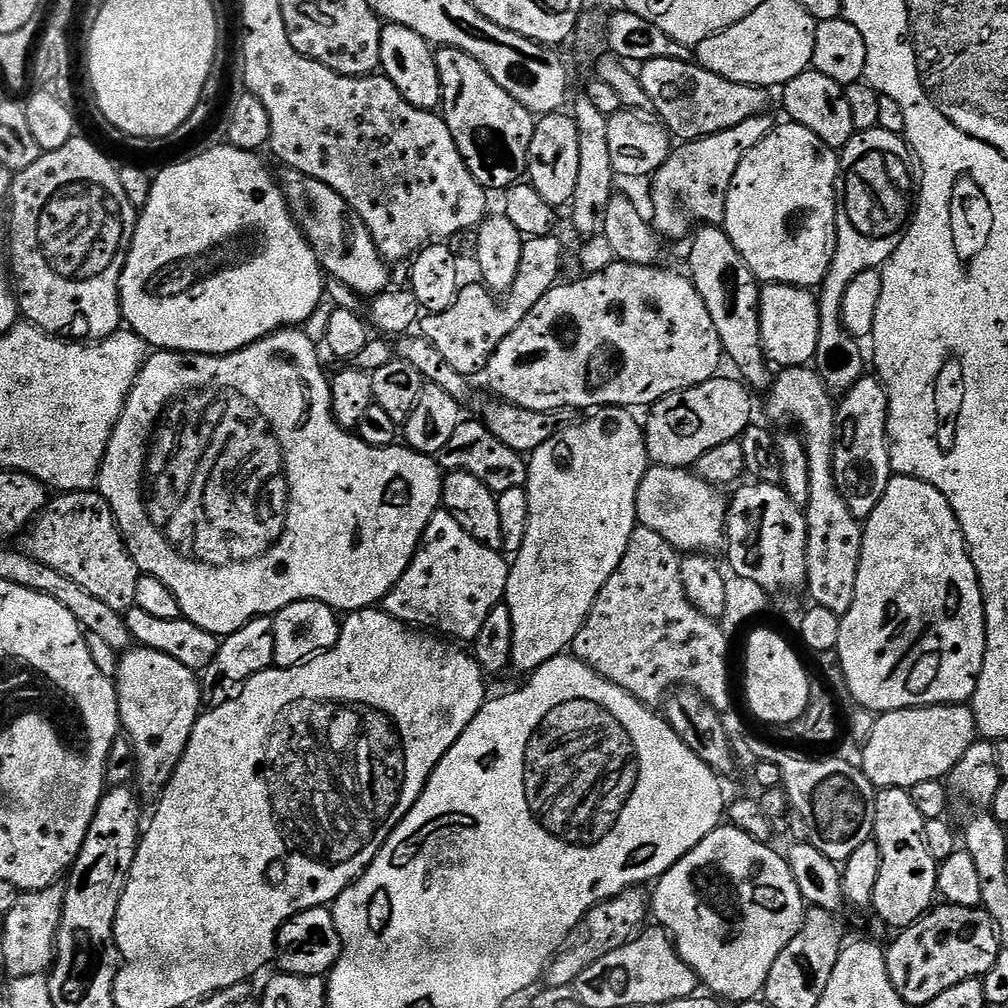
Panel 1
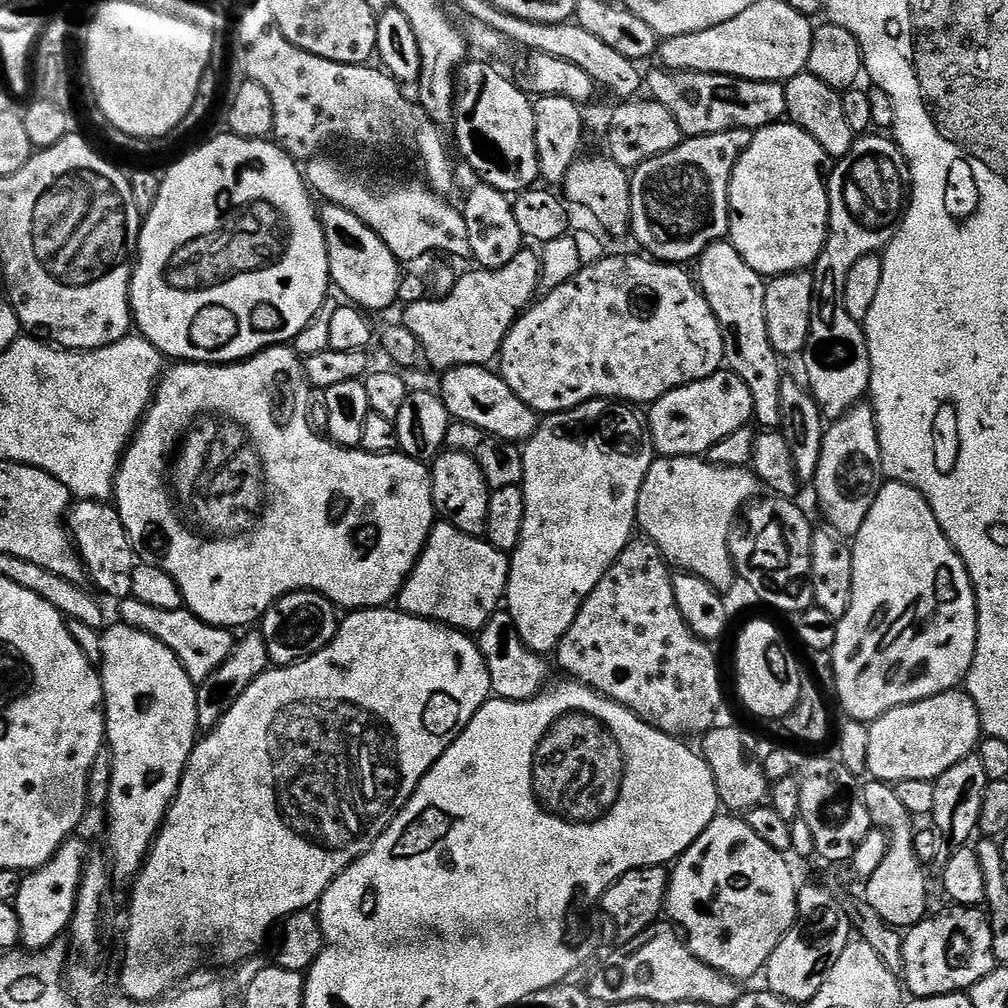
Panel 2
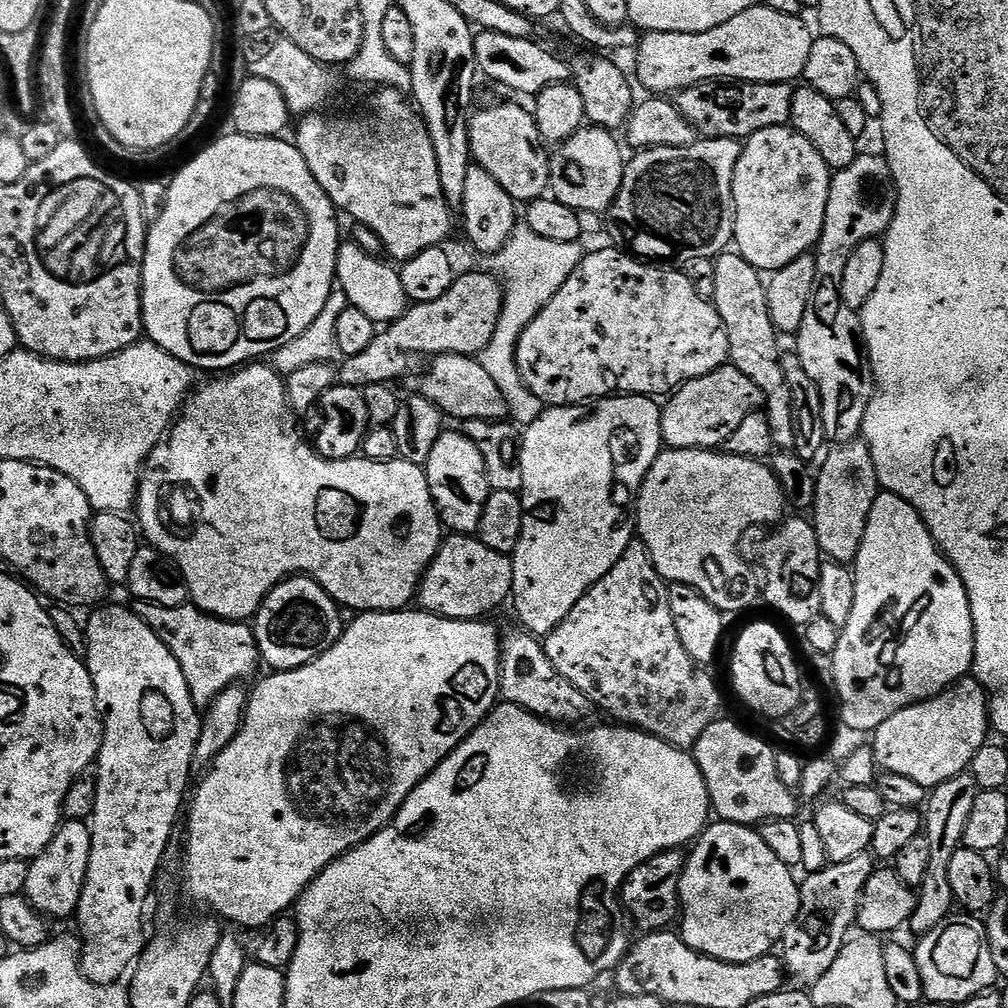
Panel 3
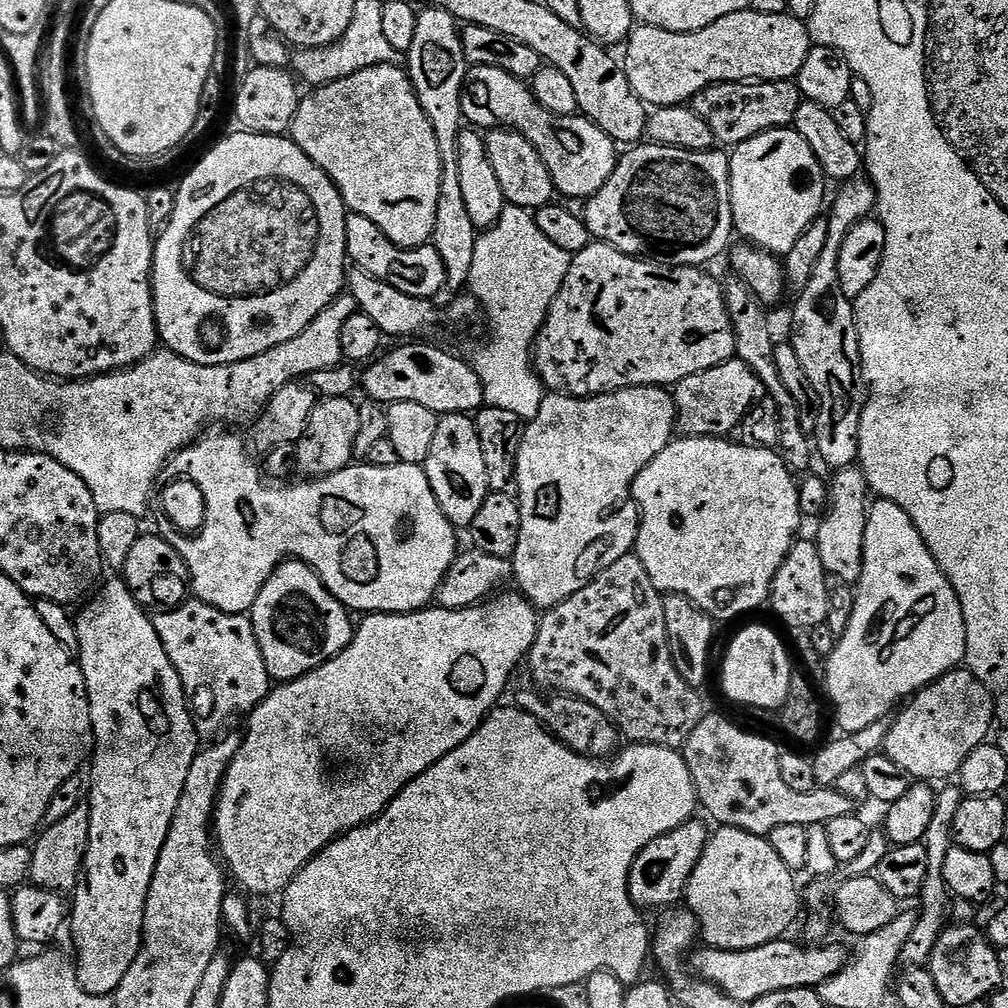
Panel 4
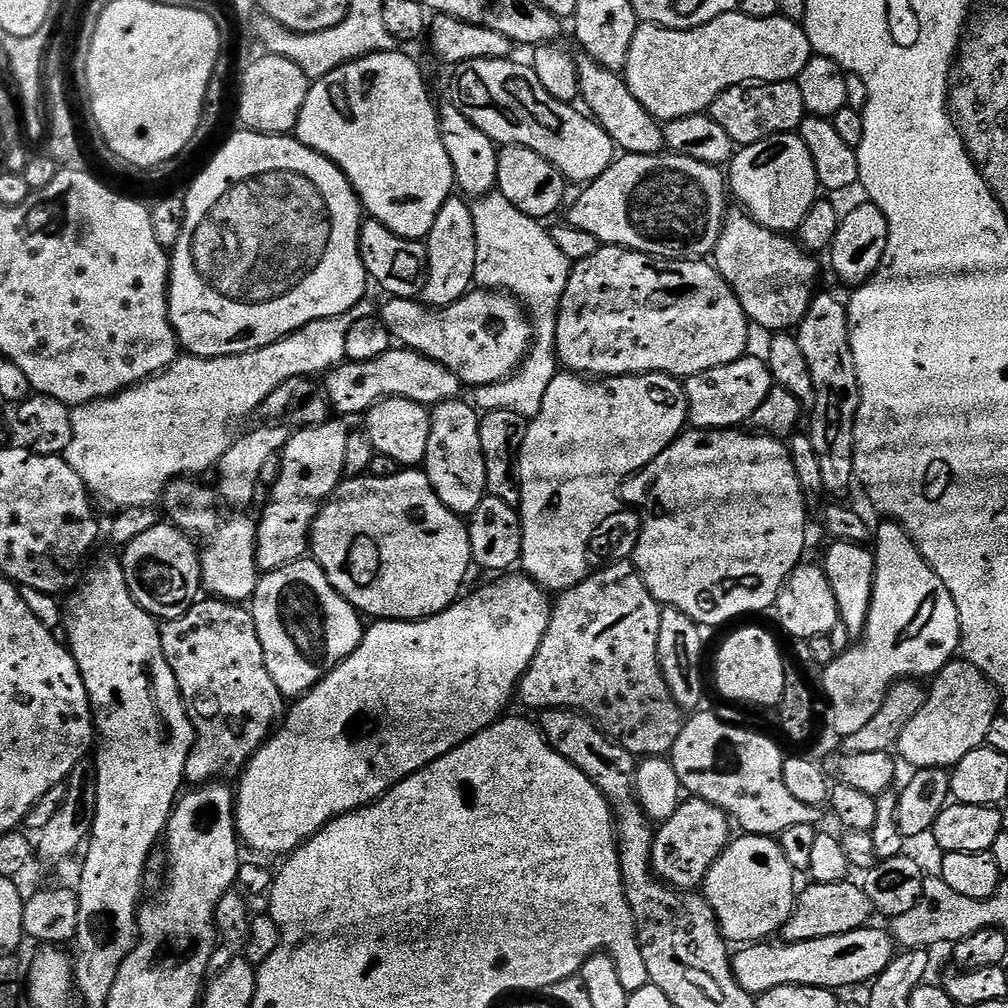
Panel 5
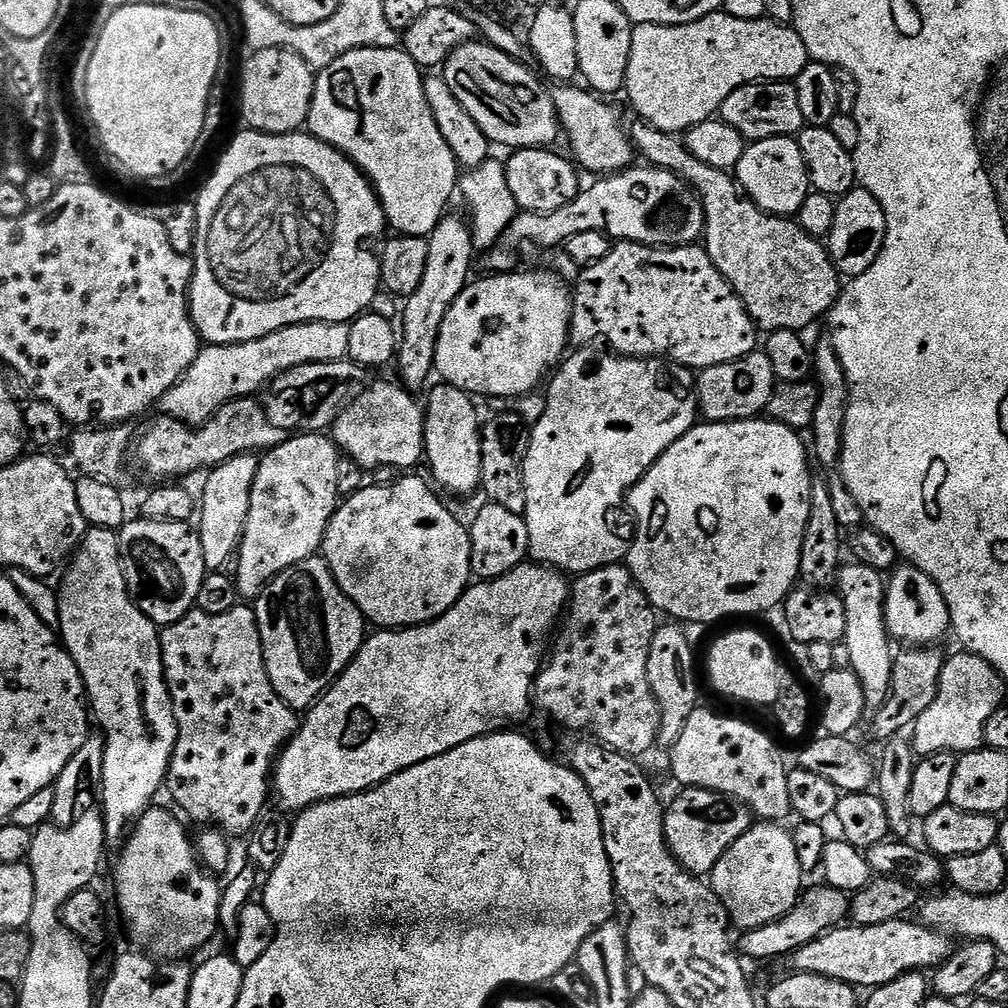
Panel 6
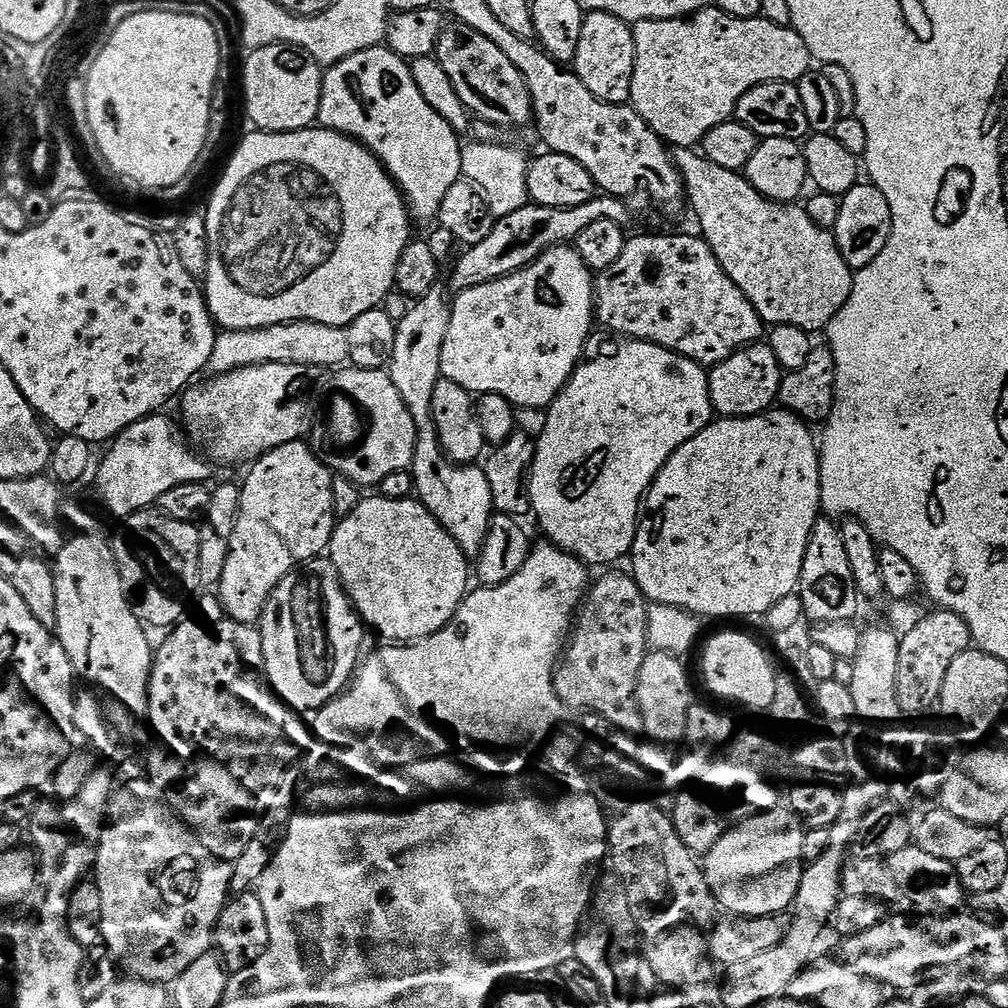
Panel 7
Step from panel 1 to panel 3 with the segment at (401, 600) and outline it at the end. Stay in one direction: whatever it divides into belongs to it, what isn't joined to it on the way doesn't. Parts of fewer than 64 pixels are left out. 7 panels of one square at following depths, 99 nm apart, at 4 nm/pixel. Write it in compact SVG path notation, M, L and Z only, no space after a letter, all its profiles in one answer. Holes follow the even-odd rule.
M452 534L424 572L418 589L423 611L451 620L484 620L495 608L509 603L512 594L512 557L490 550L472 534Z

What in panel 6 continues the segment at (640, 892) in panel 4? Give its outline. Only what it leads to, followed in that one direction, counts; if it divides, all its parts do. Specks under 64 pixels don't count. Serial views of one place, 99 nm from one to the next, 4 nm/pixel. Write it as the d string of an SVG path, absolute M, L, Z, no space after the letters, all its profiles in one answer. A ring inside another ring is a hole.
M681 787L678 792L664 813L666 842L672 856L687 872L704 878L716 869L728 847L748 831L750 820L744 817L746 805L735 796L714 789Z

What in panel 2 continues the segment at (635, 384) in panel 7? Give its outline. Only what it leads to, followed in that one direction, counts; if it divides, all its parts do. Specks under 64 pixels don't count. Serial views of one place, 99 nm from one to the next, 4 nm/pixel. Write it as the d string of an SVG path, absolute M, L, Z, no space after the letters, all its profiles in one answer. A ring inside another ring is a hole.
M590 400L581 404L578 408L571 408L569 412L553 412L545 415L537 423L536 432L523 445L524 453L524 501L526 502L526 514L522 526L522 538L518 546L510 553L510 567L508 570L508 591L506 593L506 611L513 618L517 634L520 635L524 646L530 651L539 654L551 653L560 644L560 640L570 630L576 615L580 613L580 607L586 602L586 598L598 586L598 582L608 571L613 562L622 554L622 550L633 539L636 523L636 507L638 506L638 494L642 490L642 482L650 470L654 459L652 447L652 435L648 432L648 425L642 419L635 407L624 402L610 400Z

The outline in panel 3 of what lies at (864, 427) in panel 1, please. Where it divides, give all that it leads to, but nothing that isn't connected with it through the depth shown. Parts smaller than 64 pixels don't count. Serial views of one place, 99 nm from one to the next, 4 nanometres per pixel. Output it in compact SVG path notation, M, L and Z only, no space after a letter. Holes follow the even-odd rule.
M857 438L851 444L833 447L831 451L823 457L825 460L820 472L818 468L815 473L816 500L810 509L810 519L816 529L821 553L839 564L851 565L866 534L870 506L874 506L882 489L878 470L874 470L874 458L870 458L870 450L863 439Z

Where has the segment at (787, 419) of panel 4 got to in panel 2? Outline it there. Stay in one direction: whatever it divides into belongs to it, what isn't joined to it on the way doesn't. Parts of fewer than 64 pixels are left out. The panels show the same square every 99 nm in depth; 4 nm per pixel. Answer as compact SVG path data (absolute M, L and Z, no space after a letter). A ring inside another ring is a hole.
M731 242L712 244L695 261L694 267L696 267L694 276L698 281L700 292L706 298L714 318L718 318L718 326L722 330L724 364L727 371L738 374L738 378L742 378L742 382L746 382L752 399L752 414L755 423L760 423L759 427L764 430L779 429L782 422L782 382L786 378L786 372L780 369L782 357L774 350L774 346L770 342L770 330L766 326L766 290L768 285L765 277L758 275L746 263L742 254L738 254L738 250Z

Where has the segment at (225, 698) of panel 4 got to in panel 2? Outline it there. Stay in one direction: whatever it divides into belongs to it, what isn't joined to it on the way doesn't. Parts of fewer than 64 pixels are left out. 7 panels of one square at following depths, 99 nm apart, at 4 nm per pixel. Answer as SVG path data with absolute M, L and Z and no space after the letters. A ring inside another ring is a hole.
M129 598L119 601L118 608L119 623L158 638L158 642L165 644L176 655L188 677L197 686L210 678L210 674L214 674L214 670L218 670L218 666L222 666L222 662L226 662L226 658L232 653L234 636L229 629L216 628L213 624L202 622L185 607L178 610L158 610L154 606L146 606L146 602Z

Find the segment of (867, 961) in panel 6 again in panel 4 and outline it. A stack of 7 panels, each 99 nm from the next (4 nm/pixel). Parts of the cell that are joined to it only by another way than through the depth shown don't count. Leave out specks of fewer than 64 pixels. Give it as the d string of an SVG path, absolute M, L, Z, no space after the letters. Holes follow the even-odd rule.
M788 939L766 942L762 946L741 952L721 952L719 948L704 946L691 953L690 968L697 977L709 984L716 984L740 1005L750 1006L758 998L766 998L766 994L774 994L778 990L819 989L821 984L838 975L849 962L850 952L837 942L828 942L823 946L805 946Z

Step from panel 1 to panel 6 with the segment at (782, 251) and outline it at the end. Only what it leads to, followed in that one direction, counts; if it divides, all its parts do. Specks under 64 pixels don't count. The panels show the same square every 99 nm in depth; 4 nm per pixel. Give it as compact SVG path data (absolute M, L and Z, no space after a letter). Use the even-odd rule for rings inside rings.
M790 136L749 143L734 169L734 176L748 199L771 216L795 217L810 191L808 167L802 158L800 141Z

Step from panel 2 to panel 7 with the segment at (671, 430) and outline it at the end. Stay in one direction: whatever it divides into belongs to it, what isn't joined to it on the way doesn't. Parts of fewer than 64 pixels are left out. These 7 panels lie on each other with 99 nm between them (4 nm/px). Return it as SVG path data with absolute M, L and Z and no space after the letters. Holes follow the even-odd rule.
M757 342L740 348L722 363L711 365L708 372L713 413L720 418L735 418L767 412L777 403L781 379L780 363L778 358L774 358L774 350L770 350L768 343Z

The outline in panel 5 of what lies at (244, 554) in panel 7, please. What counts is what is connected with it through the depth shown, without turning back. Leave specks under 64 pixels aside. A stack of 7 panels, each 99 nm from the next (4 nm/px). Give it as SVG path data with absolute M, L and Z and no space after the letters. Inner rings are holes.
M328 418L323 424L308 424L301 432L293 431L280 452L280 473L256 526L256 566L261 573L305 559L310 548L312 523L324 507L324 501L345 479L346 438L350 428L344 424L347 423L340 418Z

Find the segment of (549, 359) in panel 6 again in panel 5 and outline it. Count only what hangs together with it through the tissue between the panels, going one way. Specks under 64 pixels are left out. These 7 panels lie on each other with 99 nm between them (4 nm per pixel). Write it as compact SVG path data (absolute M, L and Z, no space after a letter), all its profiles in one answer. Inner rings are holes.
M472 290L448 308L436 311L415 299L388 298L384 301L386 301L384 309L379 309L378 315L403 347L411 348L413 352L421 352L423 356L438 361L442 366L446 366L446 370L450 370L460 379L461 385L472 384L473 389L487 384L502 383L524 363L524 357L528 355L528 349L532 346L534 333L525 305L506 292Z

